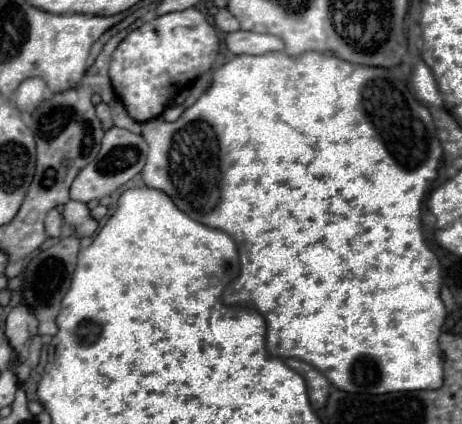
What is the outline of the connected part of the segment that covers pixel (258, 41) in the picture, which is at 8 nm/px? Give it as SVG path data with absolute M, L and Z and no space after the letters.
M252 31L228 33L226 45L234 55L240 55L240 53L262 55L262 53L282 51L284 49L284 41L280 41L280 37L276 37L276 35L260 35L260 33L252 33Z

